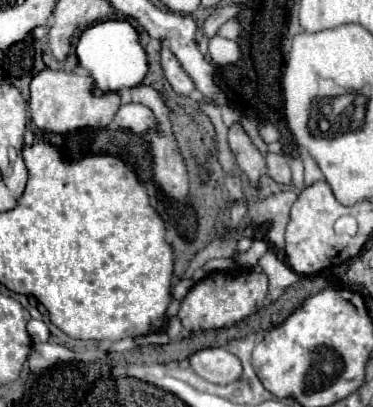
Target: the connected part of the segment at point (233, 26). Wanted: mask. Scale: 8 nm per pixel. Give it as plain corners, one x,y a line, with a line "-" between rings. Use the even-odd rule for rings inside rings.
234,18
234,20
228,20
222,28
220,28
220,32
218,32
220,36
224,36
224,38
230,38
230,40
236,40
238,36
240,36
240,22

